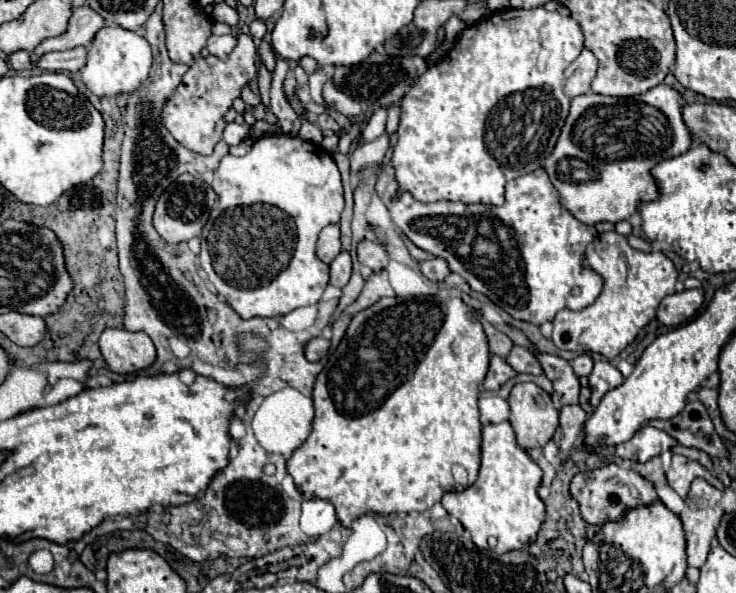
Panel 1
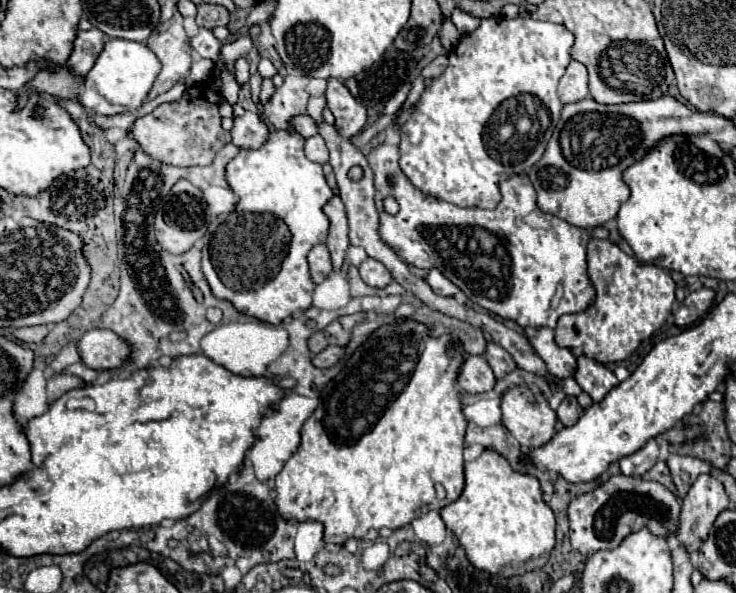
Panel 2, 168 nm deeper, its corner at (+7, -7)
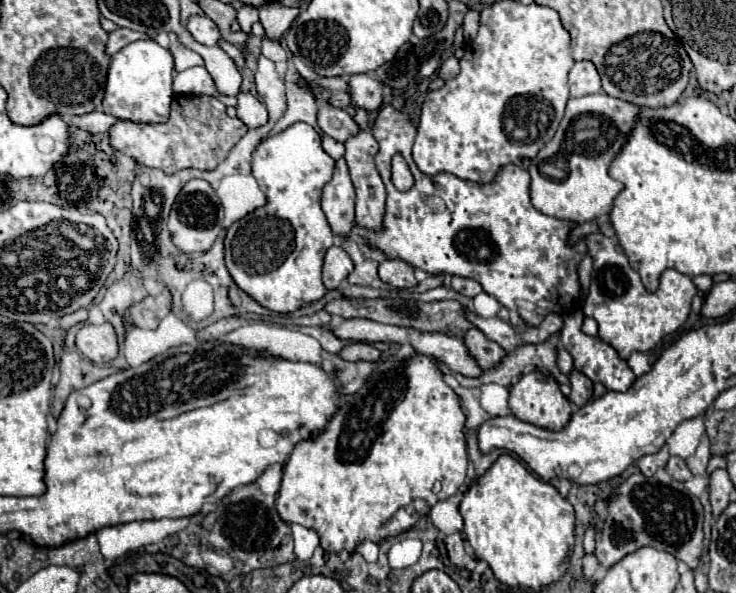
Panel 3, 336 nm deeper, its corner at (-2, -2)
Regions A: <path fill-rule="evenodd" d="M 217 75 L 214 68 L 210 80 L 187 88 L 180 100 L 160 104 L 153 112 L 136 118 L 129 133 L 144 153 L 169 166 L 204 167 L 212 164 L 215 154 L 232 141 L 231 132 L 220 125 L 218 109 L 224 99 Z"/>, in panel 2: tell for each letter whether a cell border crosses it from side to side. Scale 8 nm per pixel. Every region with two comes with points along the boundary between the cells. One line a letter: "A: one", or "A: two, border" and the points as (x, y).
A: one

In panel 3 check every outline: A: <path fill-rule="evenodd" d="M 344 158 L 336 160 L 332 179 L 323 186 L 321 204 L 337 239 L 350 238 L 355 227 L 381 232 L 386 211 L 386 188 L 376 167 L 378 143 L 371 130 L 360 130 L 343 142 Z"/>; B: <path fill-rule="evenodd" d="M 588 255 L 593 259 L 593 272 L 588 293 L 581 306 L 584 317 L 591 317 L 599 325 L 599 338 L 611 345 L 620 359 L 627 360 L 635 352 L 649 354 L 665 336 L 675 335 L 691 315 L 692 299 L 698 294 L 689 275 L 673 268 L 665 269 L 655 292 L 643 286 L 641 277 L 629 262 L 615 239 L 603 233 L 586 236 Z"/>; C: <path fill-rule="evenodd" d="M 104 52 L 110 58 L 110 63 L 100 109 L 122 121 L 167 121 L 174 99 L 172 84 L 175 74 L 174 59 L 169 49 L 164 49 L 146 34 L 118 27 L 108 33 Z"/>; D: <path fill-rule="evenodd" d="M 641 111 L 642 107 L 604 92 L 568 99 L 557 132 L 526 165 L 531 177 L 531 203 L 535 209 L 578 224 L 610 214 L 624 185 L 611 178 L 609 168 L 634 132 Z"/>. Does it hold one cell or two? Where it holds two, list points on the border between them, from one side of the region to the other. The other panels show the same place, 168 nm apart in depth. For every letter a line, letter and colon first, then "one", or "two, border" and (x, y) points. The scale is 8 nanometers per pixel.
A: two, border (344, 157), (355, 191), (354, 223), (356, 226)
B: one
C: two, border (147, 38), (132, 40), (109, 57)
D: one

